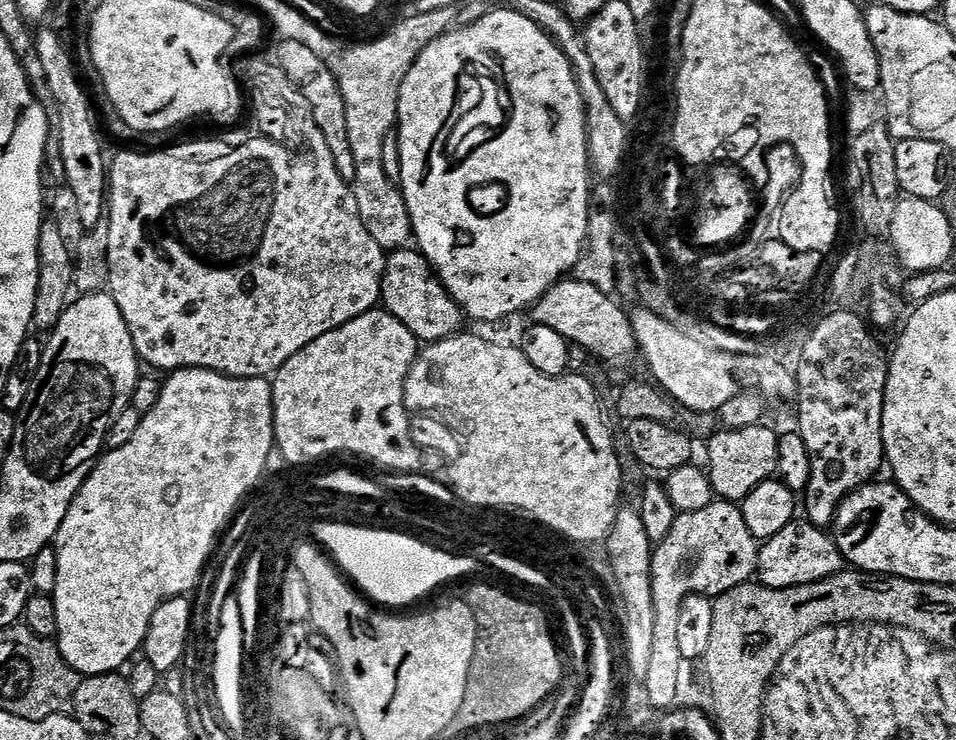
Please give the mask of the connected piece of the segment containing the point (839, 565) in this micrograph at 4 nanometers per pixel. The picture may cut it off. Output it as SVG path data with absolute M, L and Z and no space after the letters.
M793 522L778 530L774 538L760 544L756 576L759 583L767 588L797 588L836 576L845 568L844 556L838 550L835 539L825 529L815 528L807 522Z

